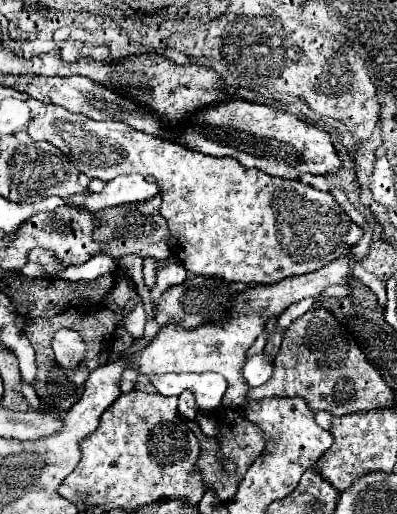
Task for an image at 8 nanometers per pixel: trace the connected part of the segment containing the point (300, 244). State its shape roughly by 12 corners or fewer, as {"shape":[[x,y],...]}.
{"shape":[[56,104],[80,172],[160,184],[192,274],[276,284],[364,236],[330,192]]}

